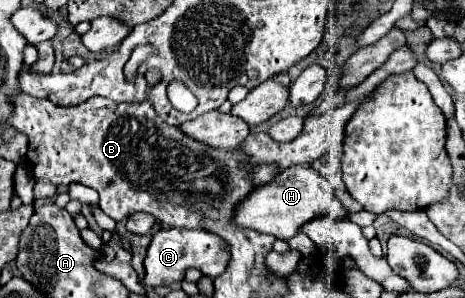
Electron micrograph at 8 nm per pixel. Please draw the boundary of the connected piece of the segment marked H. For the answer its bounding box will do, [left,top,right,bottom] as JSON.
[232,165,346,239]

